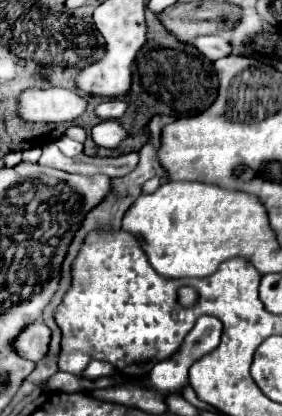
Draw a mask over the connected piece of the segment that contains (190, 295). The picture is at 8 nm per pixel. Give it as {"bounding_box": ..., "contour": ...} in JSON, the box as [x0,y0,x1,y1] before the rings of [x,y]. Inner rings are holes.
{"bounding_box":[178,287,197,307],"contour":[[[182,287],[178,291],[178,301],[181,305],[186,303],[186,307],[191,307],[196,303],[197,299],[197,292],[192,287]]]}

